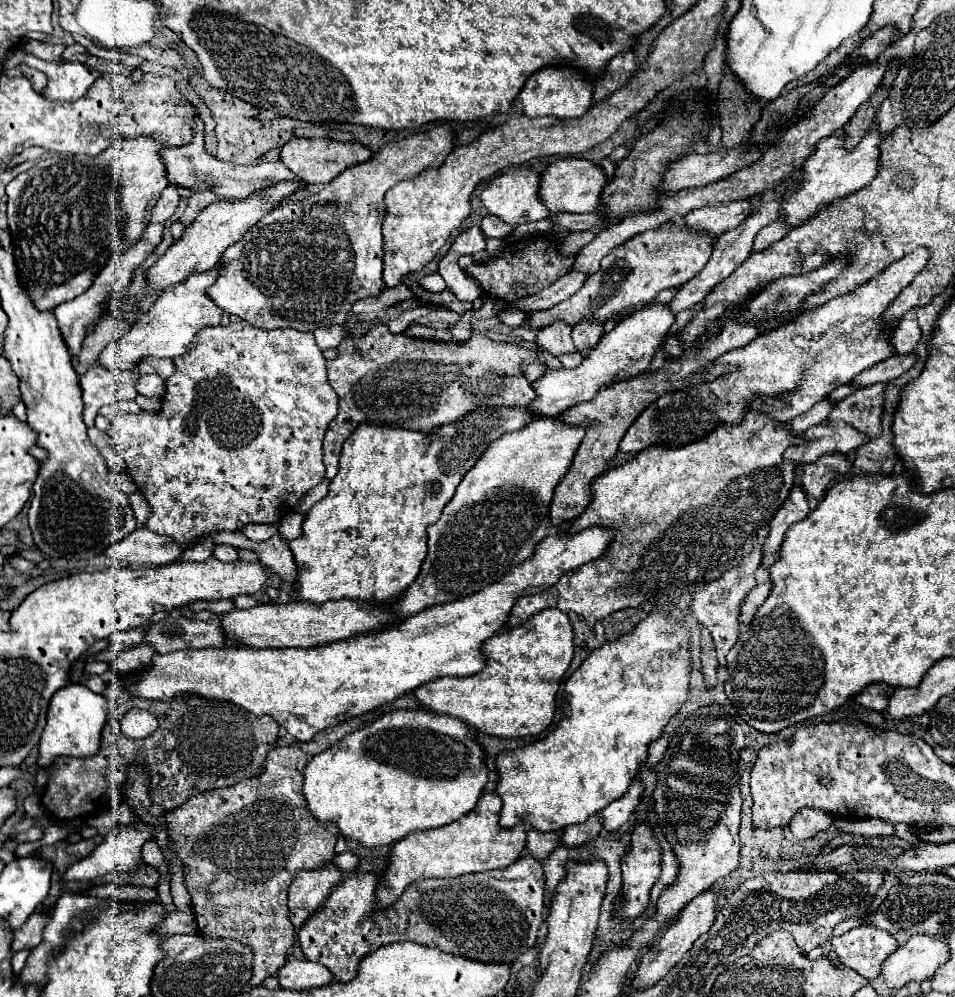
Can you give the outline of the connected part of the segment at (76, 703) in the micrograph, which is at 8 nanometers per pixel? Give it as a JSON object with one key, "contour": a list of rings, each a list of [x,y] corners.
{"contour":[[[66,685],[58,689],[50,701],[46,729],[40,739],[38,765],[52,765],[60,755],[92,757],[100,749],[100,733],[108,719],[112,703],[104,695],[96,695],[86,685]]]}

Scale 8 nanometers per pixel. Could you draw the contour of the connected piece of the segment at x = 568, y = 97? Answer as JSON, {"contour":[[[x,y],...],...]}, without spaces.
{"contour":[[[546,67],[536,71],[524,85],[518,95],[518,101],[524,107],[524,115],[528,117],[558,117],[558,119],[576,119],[582,117],[592,105],[592,81],[572,67]]]}

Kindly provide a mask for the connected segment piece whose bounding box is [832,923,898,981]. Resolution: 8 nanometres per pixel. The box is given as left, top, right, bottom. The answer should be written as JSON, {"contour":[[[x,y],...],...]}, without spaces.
{"contour":[[[868,923],[832,939],[832,947],[842,965],[854,969],[868,981],[878,977],[884,959],[898,949],[896,939],[892,939],[890,933]]]}

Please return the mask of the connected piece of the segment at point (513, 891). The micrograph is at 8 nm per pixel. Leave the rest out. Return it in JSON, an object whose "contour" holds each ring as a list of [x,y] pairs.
{"contour":[[[532,855],[520,857],[506,869],[482,871],[460,875],[454,879],[422,879],[412,885],[400,895],[400,899],[388,907],[376,909],[370,915],[370,895],[376,895],[378,873],[362,871],[344,877],[340,885],[328,895],[322,903],[318,913],[314,913],[304,927],[298,931],[298,941],[304,957],[314,963],[322,963],[330,969],[336,981],[352,981],[360,961],[372,953],[374,949],[394,943],[394,941],[414,941],[428,947],[438,947],[446,953],[470,957],[482,963],[510,963],[524,955],[530,947],[536,945],[536,933],[542,927],[542,909],[544,909],[544,873],[538,859]]]}

